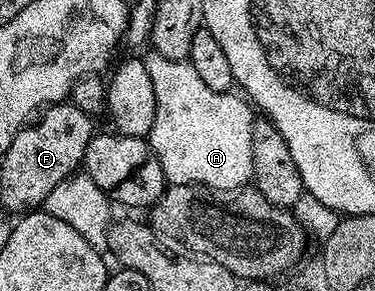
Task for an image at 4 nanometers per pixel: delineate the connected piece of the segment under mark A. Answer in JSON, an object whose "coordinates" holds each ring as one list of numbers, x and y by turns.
{"coordinates":[[156,54,145,60,147,74,155,86,155,122,147,137,154,156,163,166,163,174,170,185,202,184,204,188,235,190,246,187,253,180,253,125,254,109,244,95,236,91,211,90,195,71,188,59,172,61]]}

